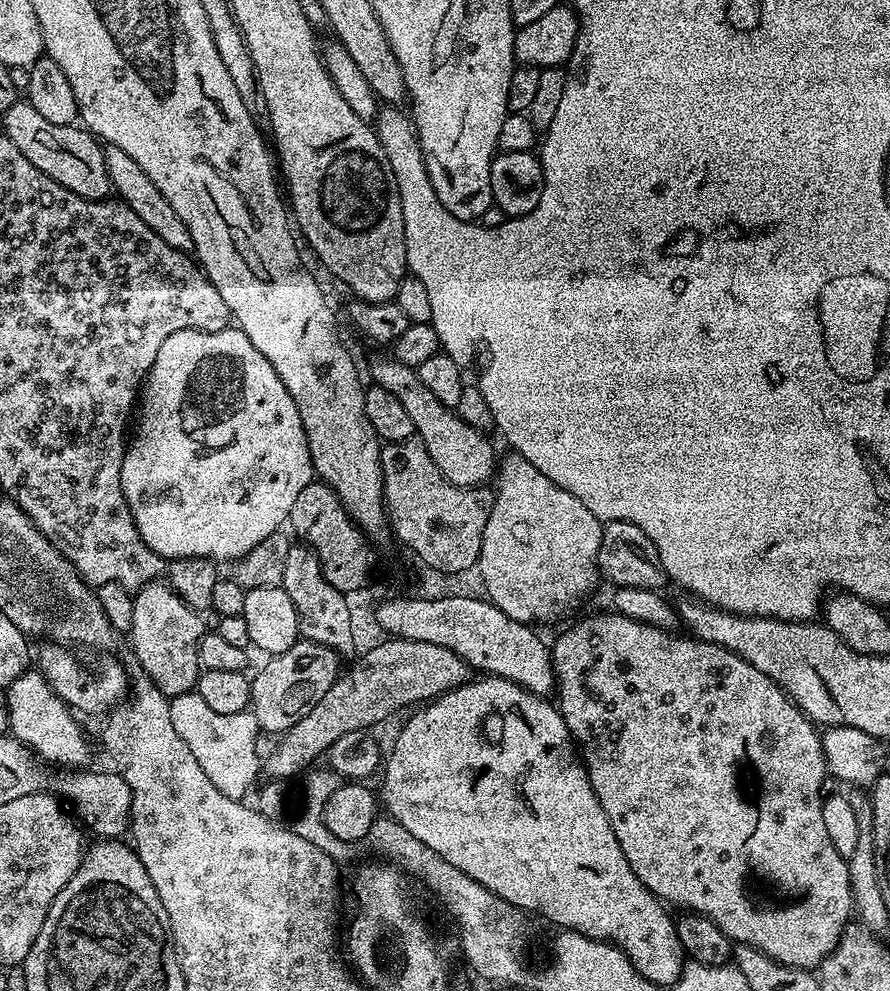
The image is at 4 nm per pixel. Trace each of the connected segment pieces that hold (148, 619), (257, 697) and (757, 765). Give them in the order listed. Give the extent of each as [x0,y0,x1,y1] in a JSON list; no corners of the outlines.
[[130,578,206,698],[250,638,341,734],[551,610,854,969]]

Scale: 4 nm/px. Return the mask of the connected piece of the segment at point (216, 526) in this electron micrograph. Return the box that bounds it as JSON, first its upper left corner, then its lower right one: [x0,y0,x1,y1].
[122,326,313,562]

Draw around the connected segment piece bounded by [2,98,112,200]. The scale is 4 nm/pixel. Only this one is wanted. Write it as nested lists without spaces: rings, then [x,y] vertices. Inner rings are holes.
[[[24,98],[17,99],[16,103],[10,106],[10,110],[2,113],[2,120],[4,120],[3,135],[8,136],[10,142],[14,142],[14,146],[18,146],[18,150],[22,150],[22,154],[26,154],[26,158],[30,158],[30,162],[34,162],[34,166],[38,166],[38,170],[42,170],[42,174],[46,174],[66,190],[70,190],[87,200],[102,200],[112,192],[112,183],[106,174],[104,148],[101,141],[91,132],[80,126],[71,128],[67,122],[55,125],[46,121],[34,110],[32,103],[27,99],[24,101]]]

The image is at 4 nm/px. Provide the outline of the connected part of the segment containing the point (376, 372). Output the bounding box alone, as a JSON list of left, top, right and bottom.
[371,358,498,488]

